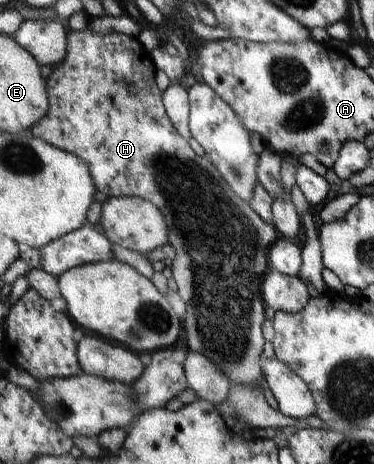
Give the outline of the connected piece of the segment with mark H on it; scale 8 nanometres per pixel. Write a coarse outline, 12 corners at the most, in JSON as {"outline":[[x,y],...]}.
{"outline":[[67,31],[34,136],[163,214],[187,350],[257,385],[278,238],[140,41]]}

